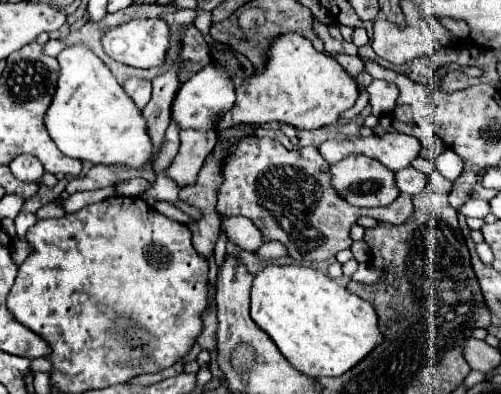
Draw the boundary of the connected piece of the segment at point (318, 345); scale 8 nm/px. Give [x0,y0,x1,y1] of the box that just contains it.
[250,264,382,376]

